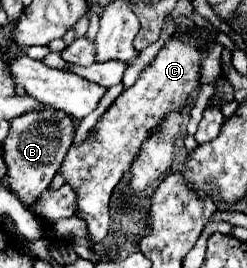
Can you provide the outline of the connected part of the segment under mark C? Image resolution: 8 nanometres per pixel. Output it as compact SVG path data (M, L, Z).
M194 28L188 34L174 34L174 40L162 48L156 60L142 70L136 84L124 90L110 106L102 122L96 124L94 142L84 140L82 146L72 144L66 160L62 162L60 172L66 176L66 182L78 192L78 216L86 220L92 244L100 242L108 234L108 202L114 186L120 182L122 174L130 168L142 140L158 126L168 110L180 110L186 98L196 90L200 80L200 50L196 38L200 28Z

